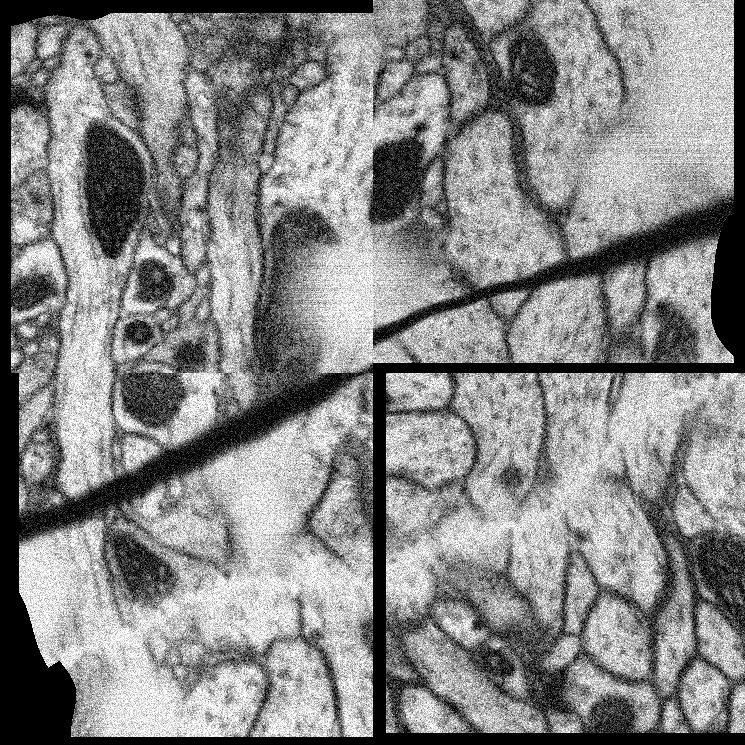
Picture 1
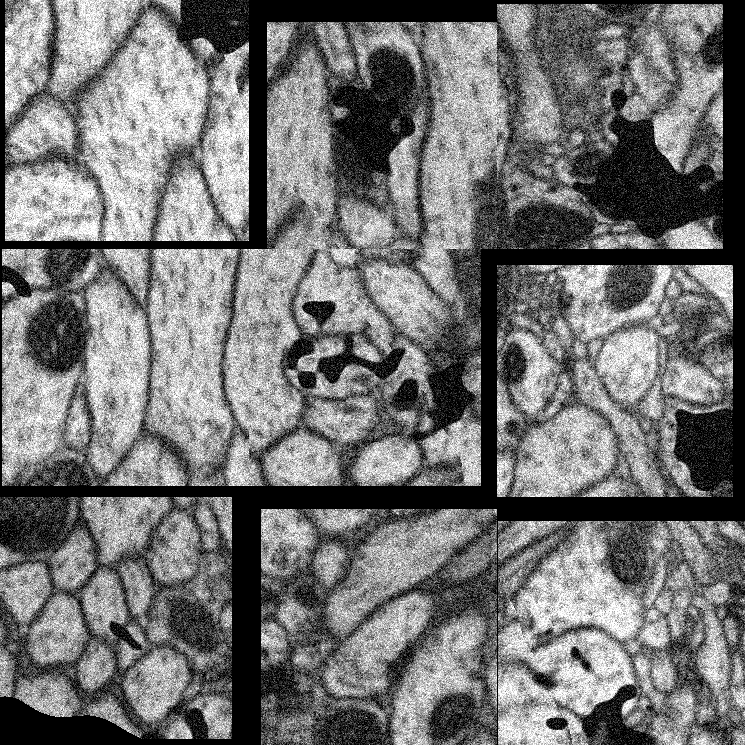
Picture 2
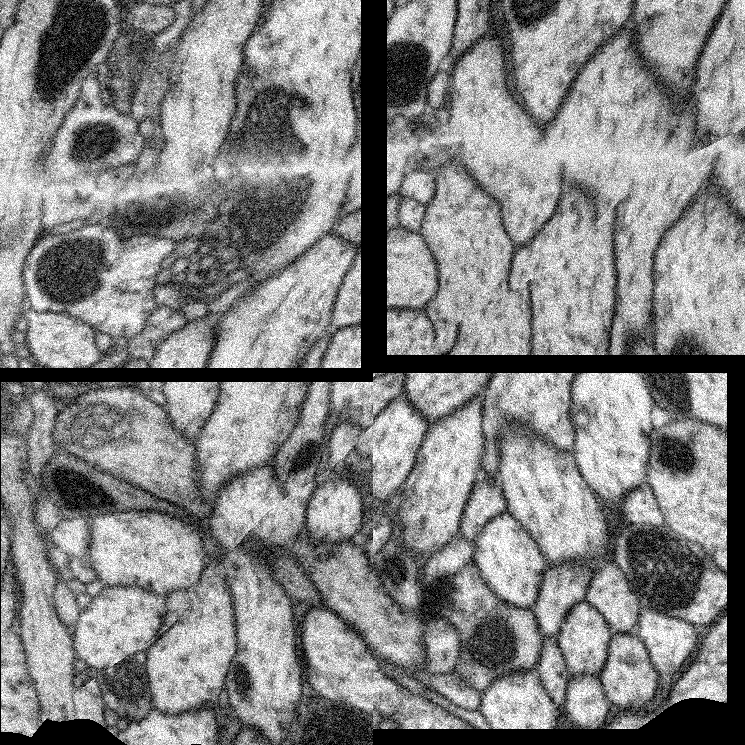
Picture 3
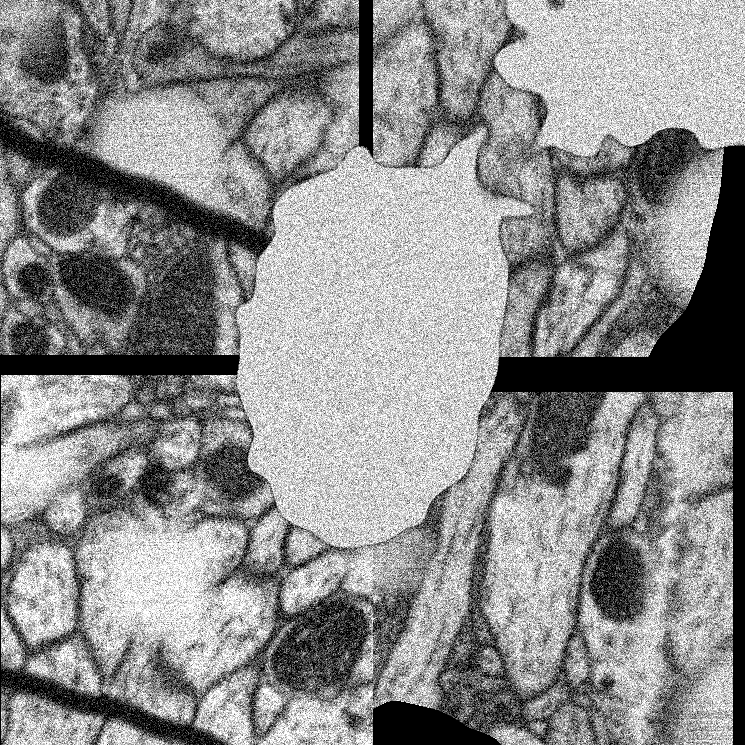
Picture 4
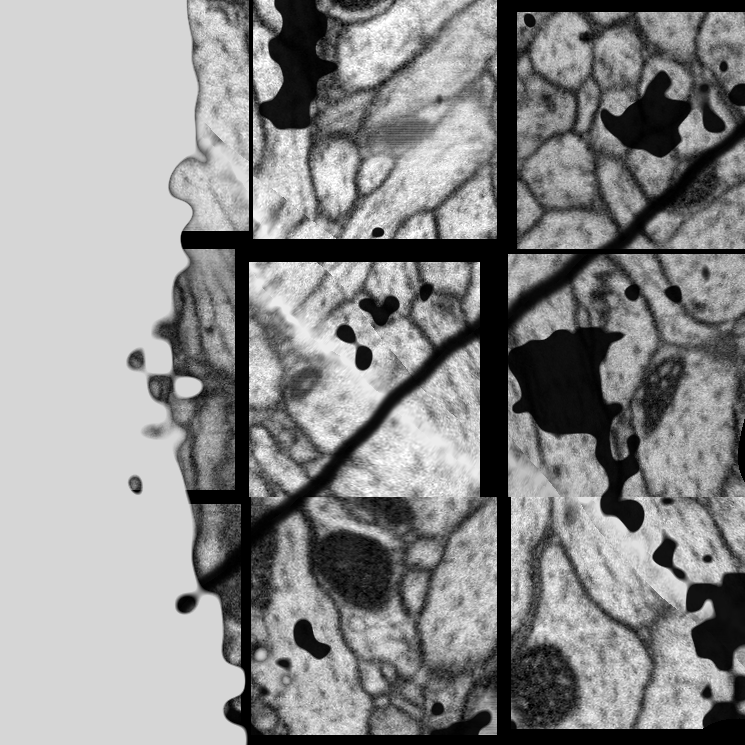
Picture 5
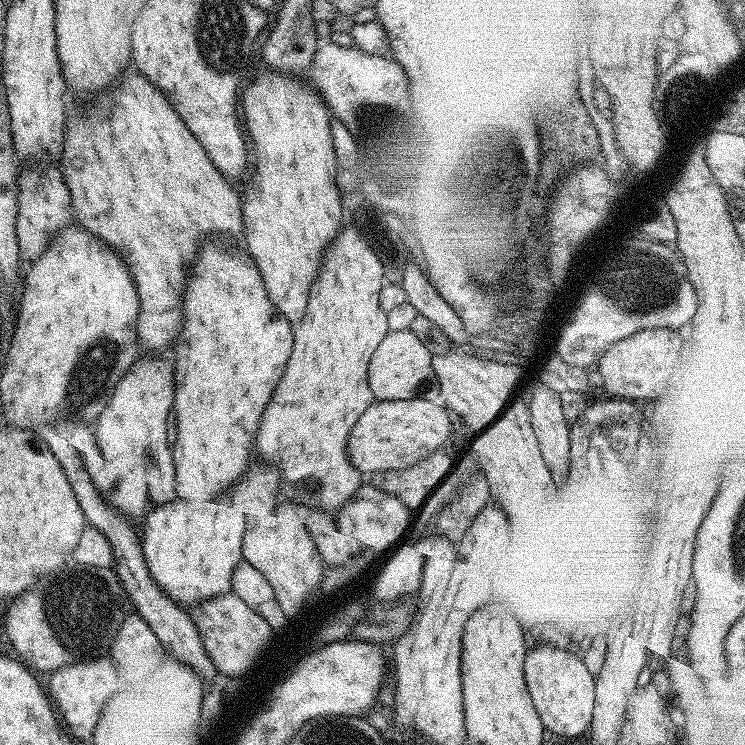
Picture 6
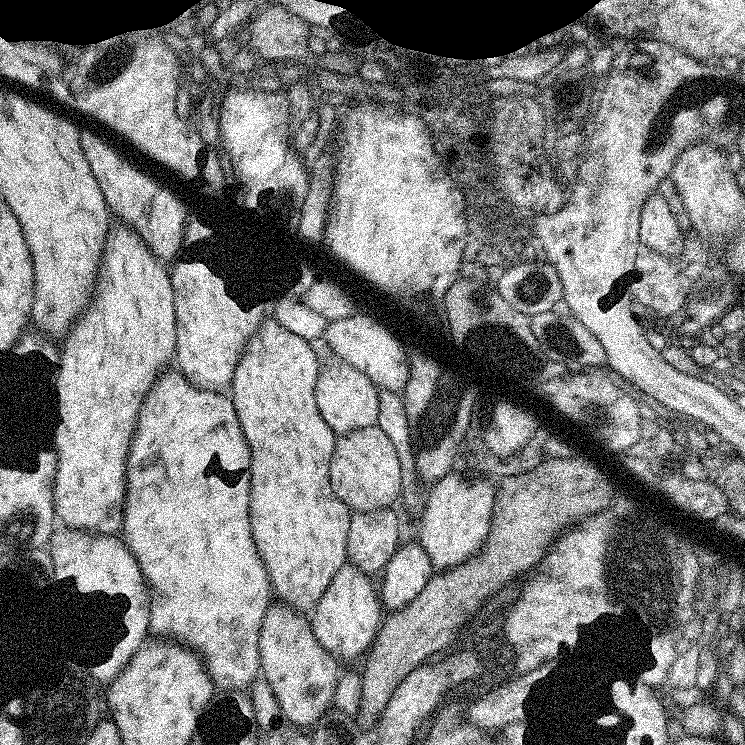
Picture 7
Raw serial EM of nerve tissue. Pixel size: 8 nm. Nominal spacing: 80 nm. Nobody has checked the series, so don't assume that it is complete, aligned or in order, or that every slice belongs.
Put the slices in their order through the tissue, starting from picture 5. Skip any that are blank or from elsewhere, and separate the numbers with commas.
5, 6, 1, 3, 4, 2, 7

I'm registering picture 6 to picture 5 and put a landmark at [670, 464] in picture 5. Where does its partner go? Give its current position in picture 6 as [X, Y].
[96, 270]

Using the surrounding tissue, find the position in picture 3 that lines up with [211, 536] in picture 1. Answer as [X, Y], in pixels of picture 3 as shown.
[160, 474]

